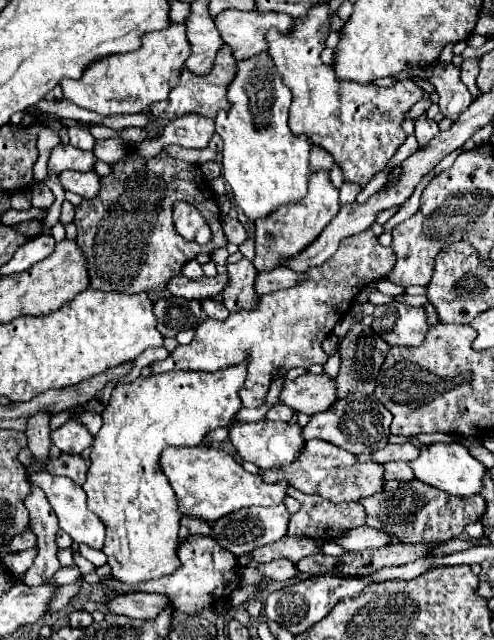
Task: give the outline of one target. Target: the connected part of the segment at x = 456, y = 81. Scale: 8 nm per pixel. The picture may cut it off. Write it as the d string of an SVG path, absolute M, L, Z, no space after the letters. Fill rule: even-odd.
M452 64L412 68L410 74L424 78L424 80L430 80L436 86L436 92L440 96L440 102L438 102L440 112L442 112L442 116L450 118L452 122L456 122L458 116L472 102L468 88L460 80L460 70Z

